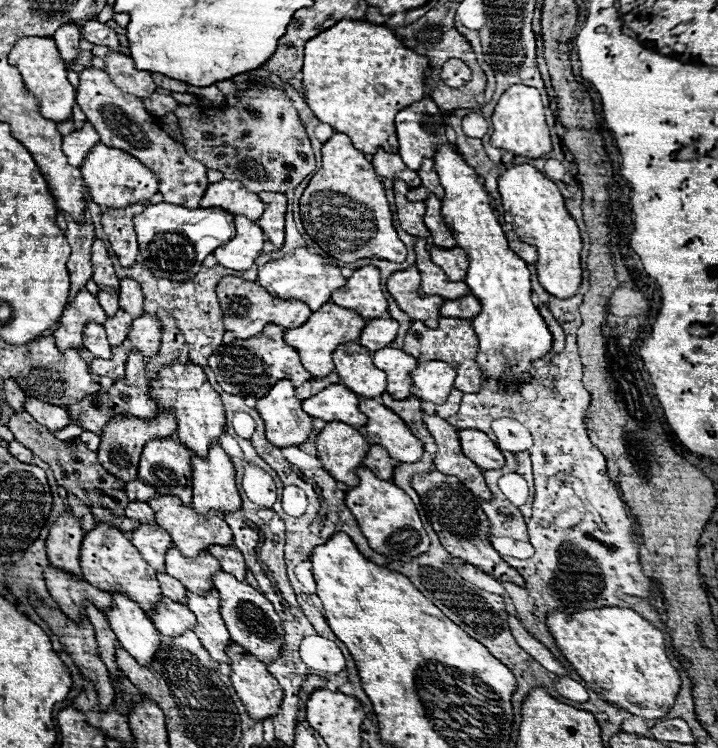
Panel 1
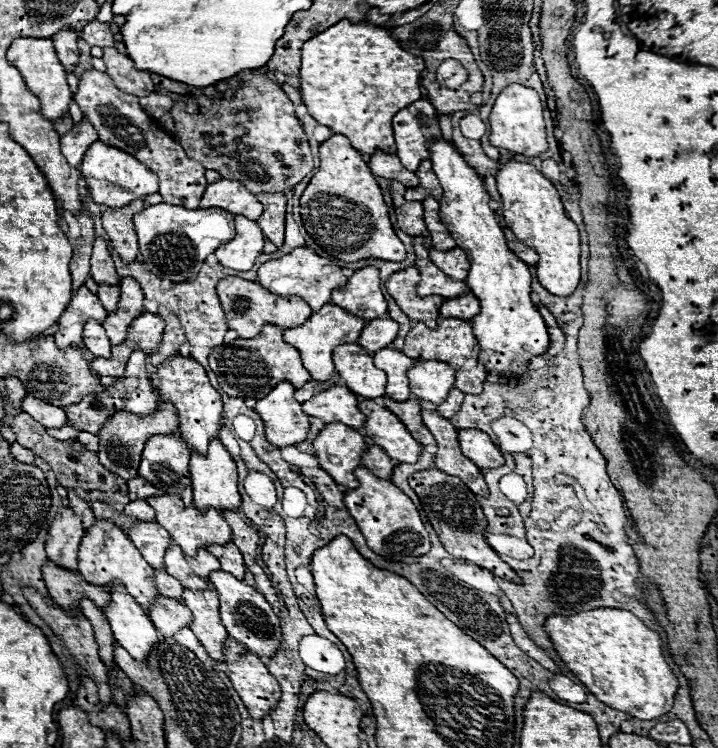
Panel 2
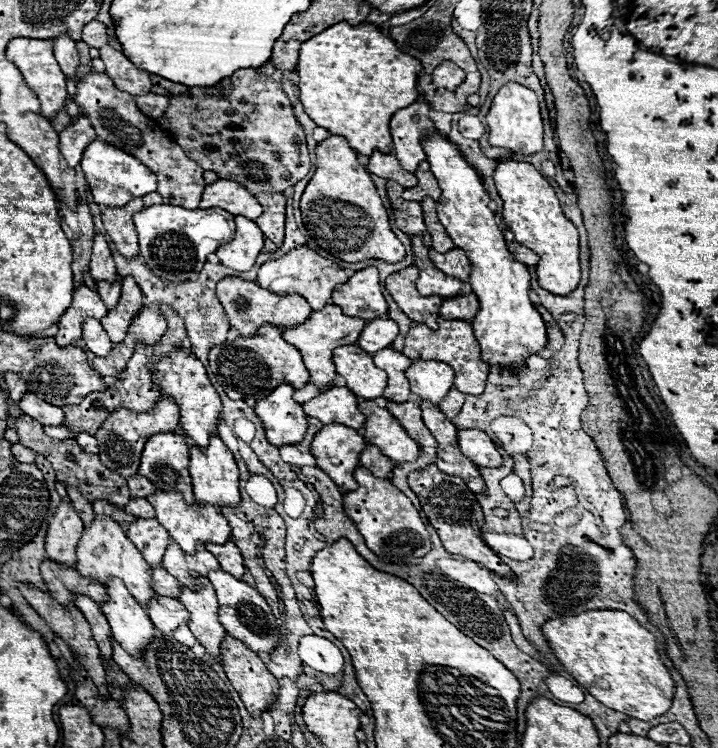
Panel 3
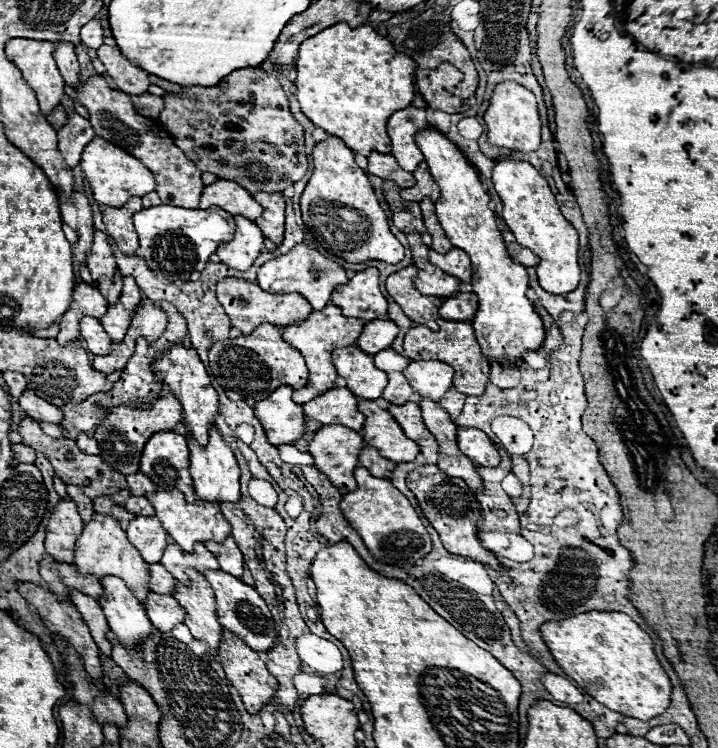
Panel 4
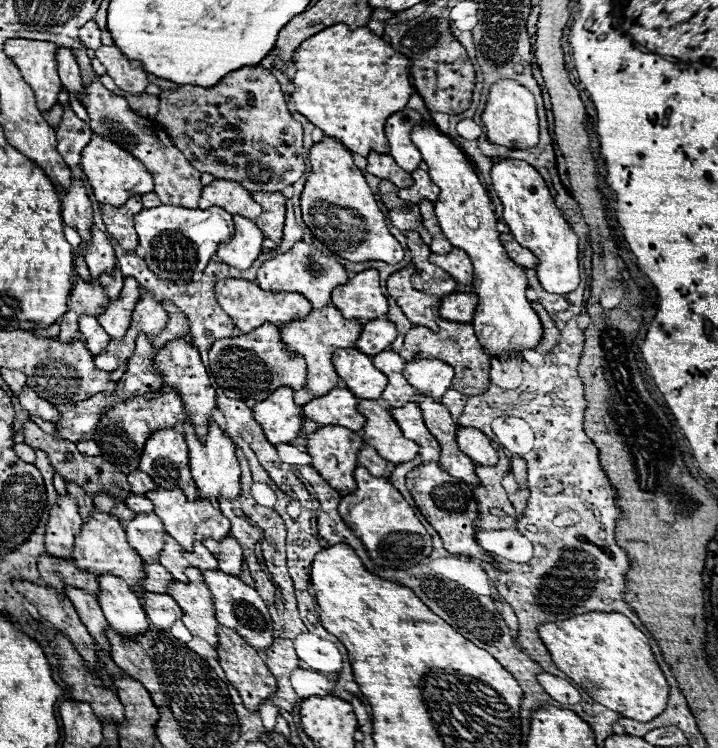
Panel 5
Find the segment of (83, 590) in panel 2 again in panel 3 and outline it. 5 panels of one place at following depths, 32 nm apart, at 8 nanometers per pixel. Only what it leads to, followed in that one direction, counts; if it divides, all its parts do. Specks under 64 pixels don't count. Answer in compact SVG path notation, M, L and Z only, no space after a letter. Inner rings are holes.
M46 558L40 564L40 574L48 586L48 592L60 602L60 604L74 604L76 594L90 596L98 604L106 602L106 590L102 584L94 582L92 578L84 578L76 572L76 568L58 564L50 558Z

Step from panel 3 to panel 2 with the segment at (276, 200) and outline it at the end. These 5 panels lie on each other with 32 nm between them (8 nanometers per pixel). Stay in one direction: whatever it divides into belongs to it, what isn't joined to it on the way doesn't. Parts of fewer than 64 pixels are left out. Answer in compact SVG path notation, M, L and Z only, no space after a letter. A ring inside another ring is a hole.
M256 194L264 206L262 216L256 220L262 228L264 236L270 238L278 248L284 242L284 212L286 212L286 198L284 194Z

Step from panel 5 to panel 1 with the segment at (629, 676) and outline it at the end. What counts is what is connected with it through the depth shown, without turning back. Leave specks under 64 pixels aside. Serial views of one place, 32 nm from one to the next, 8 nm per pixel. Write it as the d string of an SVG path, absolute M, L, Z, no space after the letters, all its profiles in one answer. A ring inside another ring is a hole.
M608 606L576 614L556 612L548 614L546 624L570 668L602 700L644 720L670 712L680 690L680 676L668 660L662 632L634 610Z

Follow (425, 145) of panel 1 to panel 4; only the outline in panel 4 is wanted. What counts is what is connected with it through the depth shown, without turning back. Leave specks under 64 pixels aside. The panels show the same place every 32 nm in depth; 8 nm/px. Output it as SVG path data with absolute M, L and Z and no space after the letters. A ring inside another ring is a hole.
M404 108L400 112L394 112L388 120L388 136L392 142L392 156L396 162L406 170L412 172L416 166L424 160L420 148L414 142L414 134L422 128L428 128L430 122L426 120L426 108Z

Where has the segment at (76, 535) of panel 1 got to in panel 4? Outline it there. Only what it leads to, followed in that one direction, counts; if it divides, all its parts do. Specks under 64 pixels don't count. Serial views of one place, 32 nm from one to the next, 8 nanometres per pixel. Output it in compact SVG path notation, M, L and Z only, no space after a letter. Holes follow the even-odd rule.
M62 498L46 526L46 552L60 562L74 562L74 542L82 534L82 518L72 498Z

